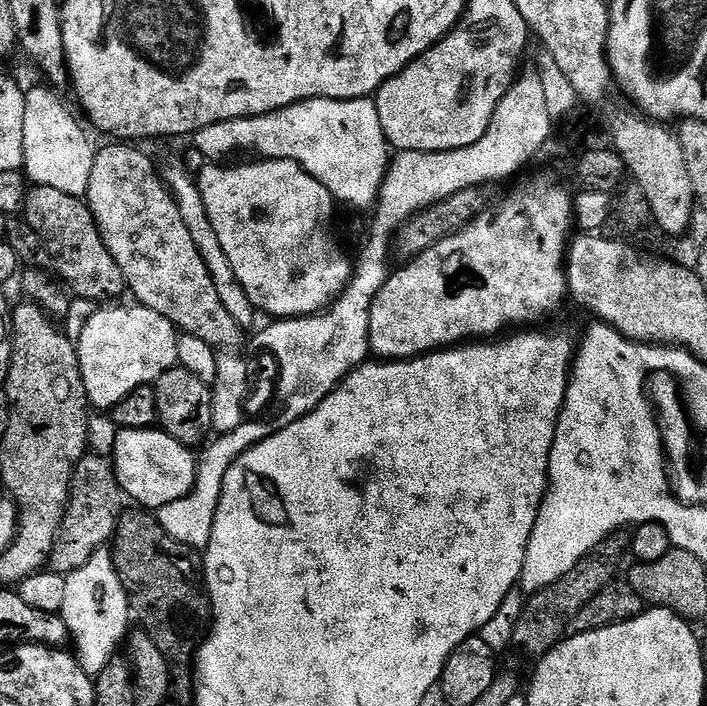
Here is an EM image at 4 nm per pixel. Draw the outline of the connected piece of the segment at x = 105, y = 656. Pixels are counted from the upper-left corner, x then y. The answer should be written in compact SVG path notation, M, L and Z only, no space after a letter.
M107 547L98 551L78 570L68 576L66 582L66 602L59 615L63 616L71 647L77 662L86 670L86 674L95 678L117 655L116 647L125 643L130 631L130 609L128 595L114 570L112 553Z

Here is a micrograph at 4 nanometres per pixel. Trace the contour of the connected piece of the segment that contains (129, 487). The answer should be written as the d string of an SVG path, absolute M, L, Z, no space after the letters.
M156 426L125 428L115 434L116 445L110 451L112 469L116 472L121 492L136 503L133 505L144 510L158 510L192 492L196 484L198 456L189 445L178 442L170 433Z

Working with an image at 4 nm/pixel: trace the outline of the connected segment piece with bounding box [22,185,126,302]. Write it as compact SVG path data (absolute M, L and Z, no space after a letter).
M52 185L29 187L24 199L22 219L39 234L54 268L56 264L55 271L59 279L67 285L73 297L87 302L104 299L116 302L120 295L125 295L122 270L118 270L118 262L114 262L110 250L106 250L106 242L100 227L96 225L94 214L81 197L72 197Z

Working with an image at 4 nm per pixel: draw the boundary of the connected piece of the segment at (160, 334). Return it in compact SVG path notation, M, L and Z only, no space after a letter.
M131 306L132 308L104 307L108 308L102 309L101 312L94 313L95 311L93 311L87 317L89 320L85 322L84 329L80 332L80 340L78 339L78 351L82 382L86 386L89 405L93 409L111 410L121 404L134 390L155 385L157 378L163 372L177 367L178 329L169 320L162 318L162 314L149 308L139 306Z

